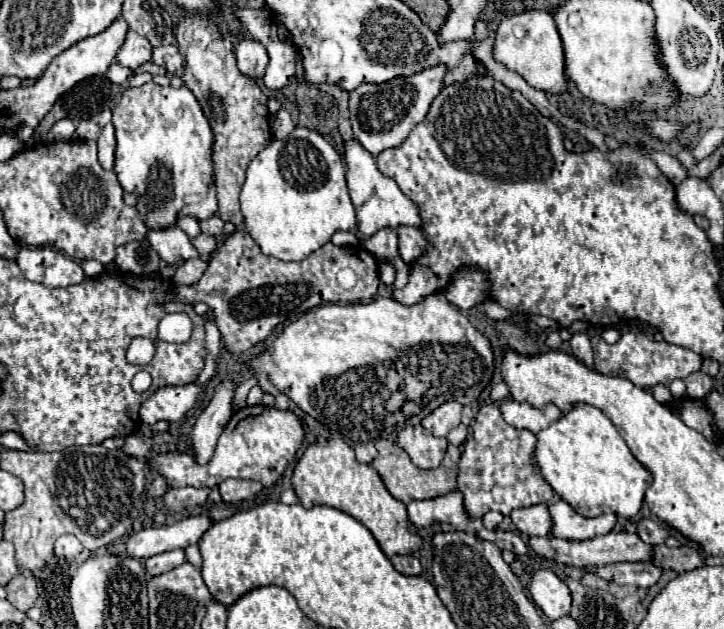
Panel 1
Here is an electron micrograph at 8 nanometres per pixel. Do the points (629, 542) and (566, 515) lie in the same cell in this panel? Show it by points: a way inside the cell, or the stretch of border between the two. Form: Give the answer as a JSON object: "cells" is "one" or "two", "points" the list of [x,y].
{"cells":"two","points":[[550,536],[566,539],[567,541],[586,541],[606,535],[616,529]]}

